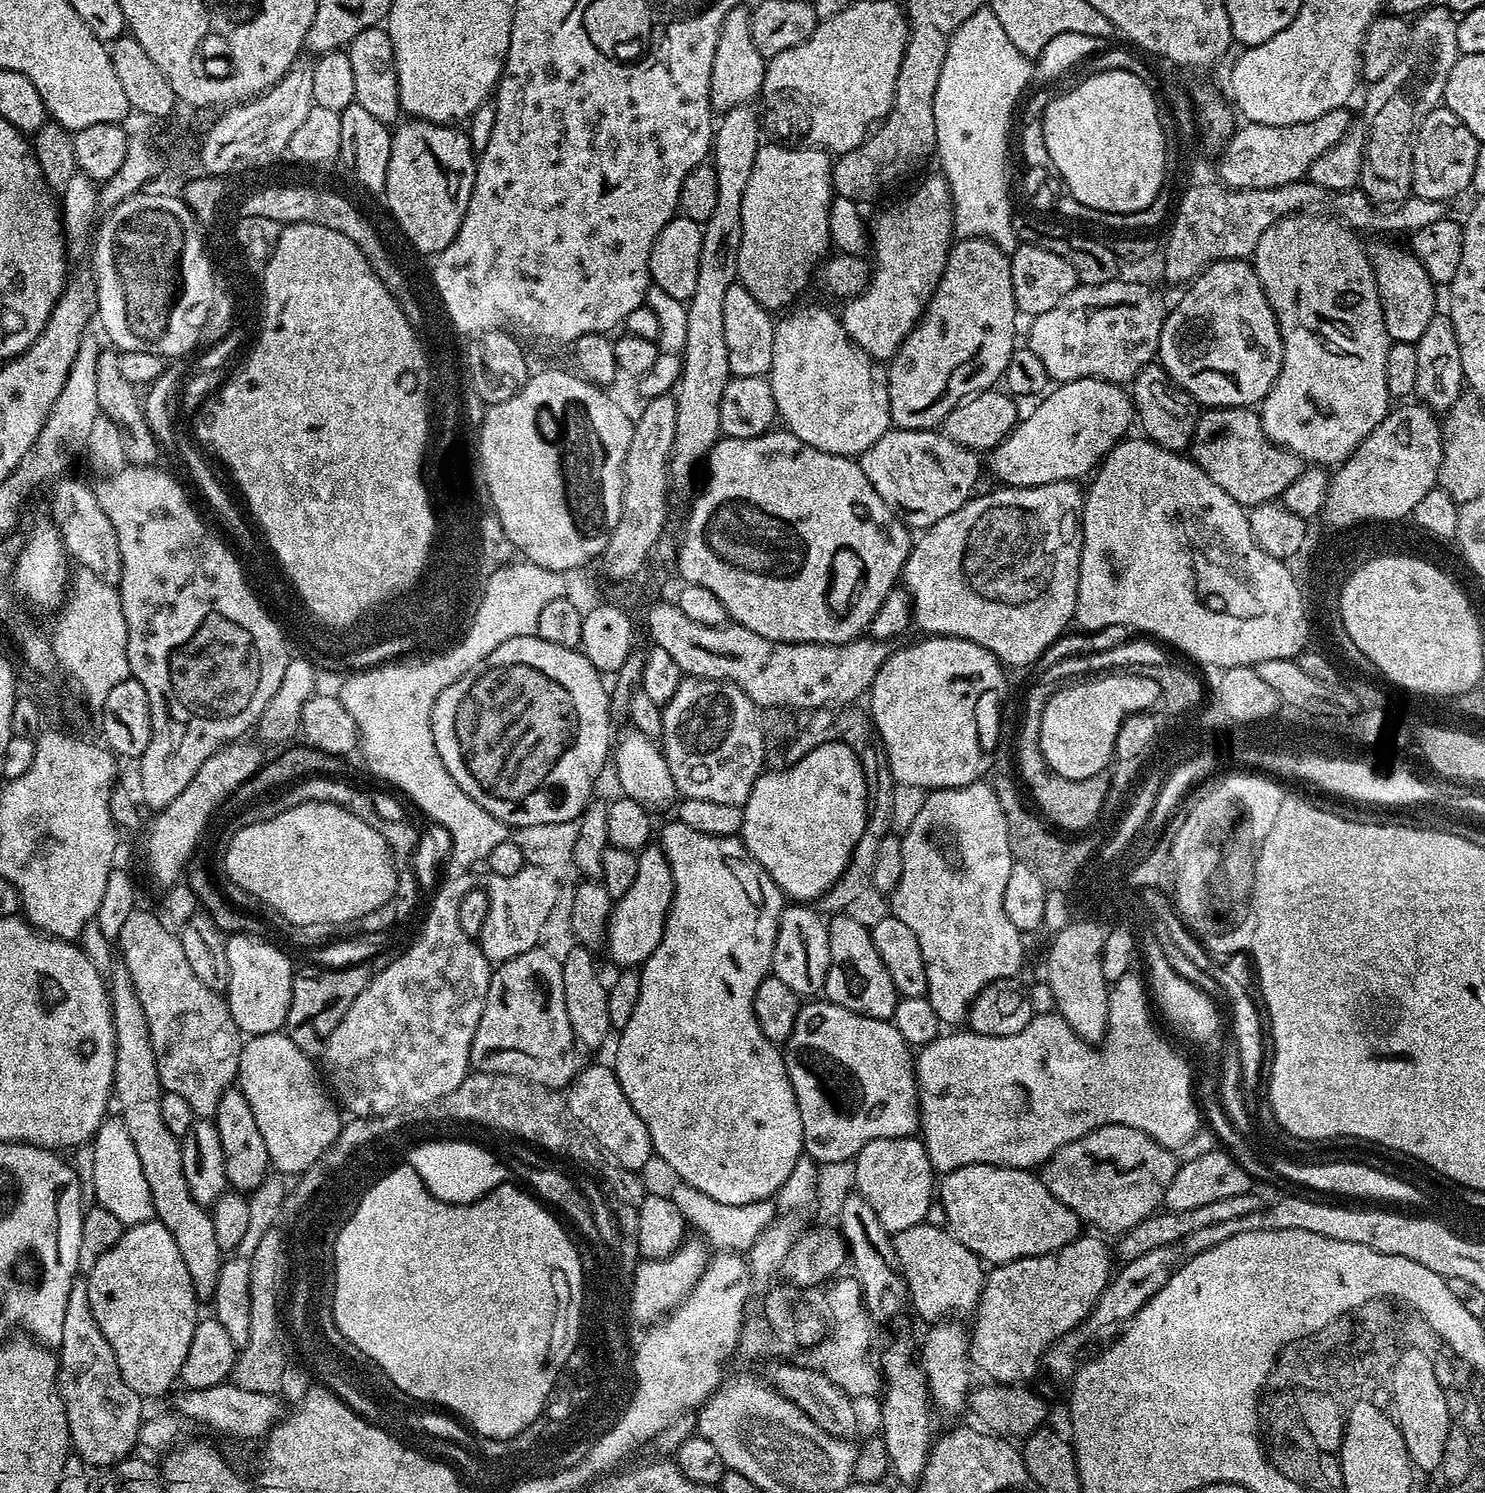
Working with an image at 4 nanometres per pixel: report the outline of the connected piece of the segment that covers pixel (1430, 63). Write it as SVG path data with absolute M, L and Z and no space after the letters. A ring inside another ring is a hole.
M1437 6L1427 8L1411 21L1408 33L1408 44L1400 56L1399 64L1390 66L1381 80L1371 81L1364 96L1364 121L1362 127L1366 133L1364 155L1366 167L1360 172L1359 187L1377 206L1391 206L1407 200L1412 192L1412 171L1414 170L1414 146L1418 138L1418 130L1422 122L1426 122L1426 114L1441 107L1446 90L1446 78L1450 78L1450 70L1454 70L1454 62L1460 59L1458 50L1458 34L1456 33L1457 17L1451 8Z

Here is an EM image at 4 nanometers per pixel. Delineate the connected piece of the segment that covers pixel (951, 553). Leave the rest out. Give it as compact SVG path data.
M1074 480L1062 482L1050 482L1046 486L1034 486L1033 488L1008 488L1000 490L1004 492L988 492L985 496L973 495L971 500L954 514L946 514L942 522L923 529L915 537L912 549L904 563L902 584L908 597L912 600L911 619L921 628L921 633L933 636L957 636L960 640L969 640L994 654L1000 659L1001 664L1032 664L1064 631L1068 623L1073 623L1076 615L1076 599L1078 598L1078 570L1080 569L1080 547L1082 546L1082 534L1080 533L1080 512L1084 508L1084 492L1081 485Z

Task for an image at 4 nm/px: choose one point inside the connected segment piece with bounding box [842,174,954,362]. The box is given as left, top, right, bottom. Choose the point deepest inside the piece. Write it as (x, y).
(910, 239)

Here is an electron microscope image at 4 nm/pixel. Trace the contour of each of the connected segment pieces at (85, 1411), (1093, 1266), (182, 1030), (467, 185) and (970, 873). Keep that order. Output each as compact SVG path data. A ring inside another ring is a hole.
M84 1282L73 1284L70 1302L66 1302L56 1379L66 1406L75 1455L77 1452L85 1460L85 1465L97 1464L109 1469L119 1465L121 1460L129 1459L133 1455L132 1447L135 1449L140 1439L140 1425L146 1416L145 1401L122 1382L114 1350L110 1350L106 1336L98 1330L94 1314L90 1314L88 1286Z
M1081 1234L1053 1252L1041 1256L1027 1256L1021 1260L1011 1260L1005 1264L995 1265L984 1277L984 1289L977 1302L974 1315L976 1321L970 1324L968 1349L973 1369L985 1372L989 1381L1001 1384L1019 1384L1032 1382L1036 1371L1042 1368L1040 1359L1049 1355L1050 1349L1062 1334L1074 1330L1082 1321L1087 1320L1090 1310L1098 1302L1104 1287L1113 1275L1113 1257L1110 1248L1103 1244L1096 1234Z
M144 906L126 917L118 939L124 954L122 967L130 974L138 1002L146 1012L161 1089L186 1098L193 1117L212 1118L218 1110L218 1098L240 1075L242 1033L230 1014L227 999L210 986L202 986L198 974L190 970L190 962L186 962L179 935L159 918Z
M415 118L405 119L403 122L395 125L392 132L392 145L390 146L390 166L386 166L386 186L384 187L383 199L388 199L388 208L391 219L395 220L397 227L404 233L412 248L420 254L438 254L442 250L446 250L446 246L450 246L450 242L454 242L454 238L458 234L458 230L462 226L462 218L466 214L466 206L470 206L470 194L474 186L474 178L476 177L477 153L472 151L470 142L468 141L467 131L461 130L459 127L449 126L447 124L435 124L429 120L418 120Z
M977 782L967 784L961 788L937 788L929 791L924 800L924 805L916 812L916 817L908 824L908 829L902 832L900 845L902 846L902 874L898 878L896 888L890 893L892 900L891 915L896 916L918 938L918 947L922 950L922 962L926 962L926 982L928 983L928 1001L930 1006L934 1006L934 1014L938 1014L941 1025L956 1026L968 1015L968 1006L972 999L984 989L987 984L993 984L996 980L1006 980L1017 975L1016 971L1024 964L1024 944L1022 933L1010 922L1003 909L1003 894L1006 889L1006 882L1009 881L1010 870L1014 863L1010 838L1008 837L1008 827L1004 811L1000 805L1000 800L996 797L996 791L992 789L991 783Z

